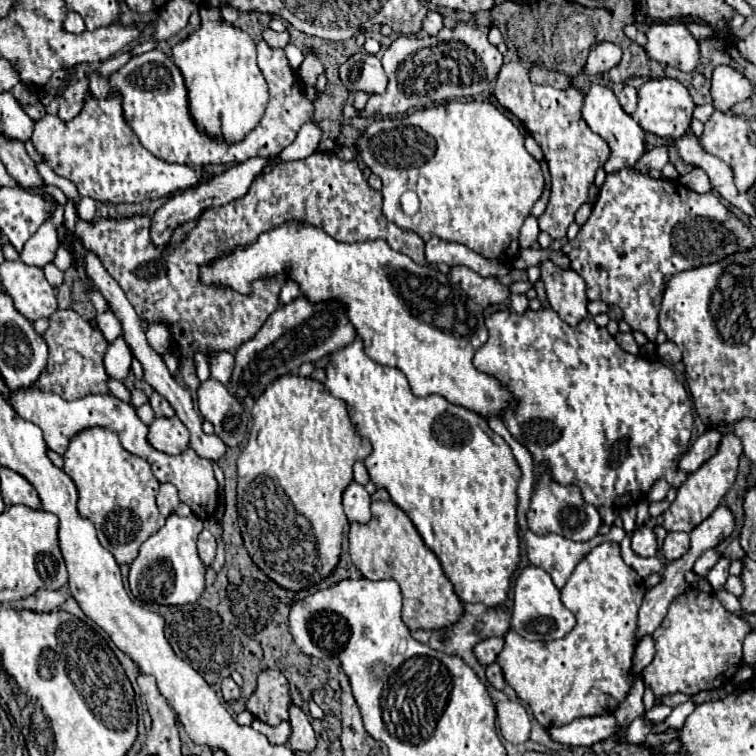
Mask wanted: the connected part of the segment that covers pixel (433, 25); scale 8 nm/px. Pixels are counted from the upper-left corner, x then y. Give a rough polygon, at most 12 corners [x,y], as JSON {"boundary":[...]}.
{"boundary":[[429,12],[423,20],[423,30],[437,36],[443,28],[443,18],[437,12]]}

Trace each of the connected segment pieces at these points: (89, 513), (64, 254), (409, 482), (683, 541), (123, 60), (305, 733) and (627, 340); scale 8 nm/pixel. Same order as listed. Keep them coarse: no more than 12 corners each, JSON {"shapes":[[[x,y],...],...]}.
{"shapes":[[[107,428],[63,470],[101,546],[131,564],[163,524],[151,464]],[[63,244],[57,248],[53,264],[59,270],[67,270],[71,254]],[[373,362],[325,366],[371,482],[461,602],[499,606],[519,564],[509,444]],[[669,532],[663,544],[667,562],[689,550],[689,534]],[[127,52],[101,62],[97,74],[109,78],[125,66],[129,58]],[[289,706],[293,752],[313,752],[315,732],[299,706]],[[631,332],[615,336],[621,348],[634,355],[640,348]]]}

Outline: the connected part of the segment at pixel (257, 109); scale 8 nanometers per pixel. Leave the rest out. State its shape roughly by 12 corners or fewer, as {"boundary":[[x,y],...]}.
{"boundary":[[201,8],[175,44],[191,116],[237,142],[269,94],[255,42]]}

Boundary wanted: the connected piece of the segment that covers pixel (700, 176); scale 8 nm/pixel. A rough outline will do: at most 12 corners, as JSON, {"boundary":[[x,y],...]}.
{"boundary":[[693,168],[679,178],[689,190],[705,194],[711,190],[701,168]]}

